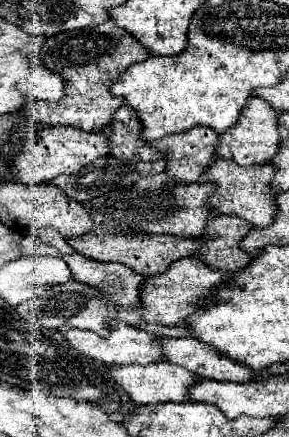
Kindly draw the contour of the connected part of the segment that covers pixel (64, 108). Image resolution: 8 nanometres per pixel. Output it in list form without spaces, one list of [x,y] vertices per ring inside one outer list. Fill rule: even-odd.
[[[107,21],[97,27],[75,29],[67,33],[57,33],[47,39],[45,45],[45,59],[43,63],[65,77],[67,89],[65,95],[57,103],[41,103],[39,107],[27,105],[19,113],[29,117],[37,123],[51,123],[51,125],[73,125],[87,131],[99,131],[111,125],[113,113],[125,103],[123,97],[111,95],[111,85],[115,77],[123,73],[131,63],[139,63],[149,59],[151,53],[143,47],[131,33],[121,29],[117,23]],[[95,109],[105,109],[105,117],[97,117]]]

